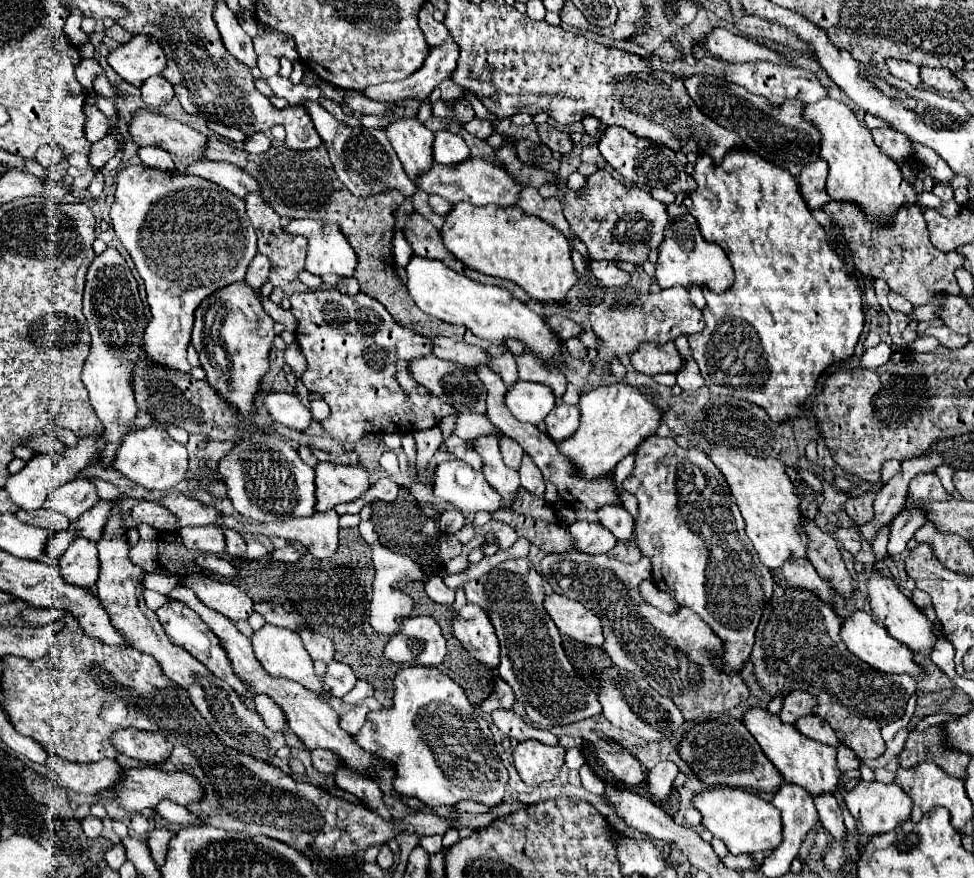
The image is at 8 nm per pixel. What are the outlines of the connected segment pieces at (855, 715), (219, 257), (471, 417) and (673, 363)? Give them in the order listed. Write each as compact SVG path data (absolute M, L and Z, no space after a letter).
M777 584L755 638L751 654L755 680L771 698L785 698L795 690L809 692L815 696L813 714L827 720L857 758L879 758L885 752L881 728L903 718L907 700L917 690L915 680L877 672L851 656L839 638L839 616L829 602L805 588L781 588Z
M135 164L119 172L115 202L109 216L117 238L131 254L135 268L145 282L147 302L153 314L143 336L145 358L163 368L189 372L191 366L187 362L187 346L191 342L193 312L209 294L227 284L241 282L249 262L257 254L257 238L251 220L245 214L245 202L201 176L163 172Z
M463 412L457 416L453 434L457 434L463 440L473 440L475 436L485 436L485 434L495 434L497 438L501 438L501 432L489 422L487 416L483 414L473 414L473 412Z
M641 344L641 348L637 348L637 352L633 352L631 356L631 364L637 372L643 372L647 376L655 376L655 374L665 374L665 372L679 372L679 368L683 366L683 358L679 356L679 352L675 350L675 344Z

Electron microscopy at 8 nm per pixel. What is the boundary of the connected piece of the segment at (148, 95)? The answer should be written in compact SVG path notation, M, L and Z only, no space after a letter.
M151 76L141 86L143 102L149 106L163 106L173 98L173 86L163 76Z

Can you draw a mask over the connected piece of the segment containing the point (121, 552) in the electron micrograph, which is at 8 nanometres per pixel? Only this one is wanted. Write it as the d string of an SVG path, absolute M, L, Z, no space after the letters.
M113 508L109 514L109 522L105 526L103 538L97 542L99 562L101 562L97 590L99 590L101 606L105 608L105 612L109 612L111 624L117 628L117 632L121 632L121 636L125 636L129 646L153 656L161 664L163 674L187 690L193 706L199 710L199 714L207 720L209 728L217 734L217 738L225 746L235 748L237 752L245 752L263 762L273 758L275 752L285 746L285 736L281 732L271 732L269 728L265 728L259 714L251 712L243 704L239 694L233 688L229 688L229 684L217 680L217 676L213 676L199 660L193 660L193 656L189 656L189 652L185 652L181 646L171 644L155 612L145 606L143 584L141 584L145 572L143 568L129 562L129 544L125 542L123 518L125 514Z

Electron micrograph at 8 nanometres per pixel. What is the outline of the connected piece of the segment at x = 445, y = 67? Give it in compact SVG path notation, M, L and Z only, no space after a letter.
M449 36L445 44L429 50L425 64L421 66L421 70L413 72L413 76L407 76L405 80L399 80L399 82L383 82L377 86L369 86L361 94L379 102L395 102L401 98L427 100L431 90L451 76L457 64L457 58L459 58L457 44Z

